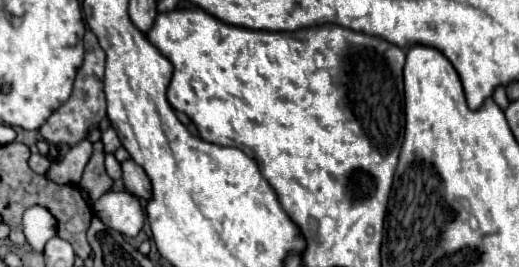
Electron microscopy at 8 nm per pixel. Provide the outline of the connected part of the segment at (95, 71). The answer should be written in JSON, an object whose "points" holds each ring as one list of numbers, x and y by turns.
{"points":[[88,29,86,35,84,35,84,63,78,69,72,95,40,127,40,135,48,143,54,143,54,145,76,145,78,141,86,139,86,133,90,129,98,127,100,119,106,117,106,99,104,99,104,89,102,89,104,83,102,83,102,79,104,79,104,51,98,45,96,35]]}

